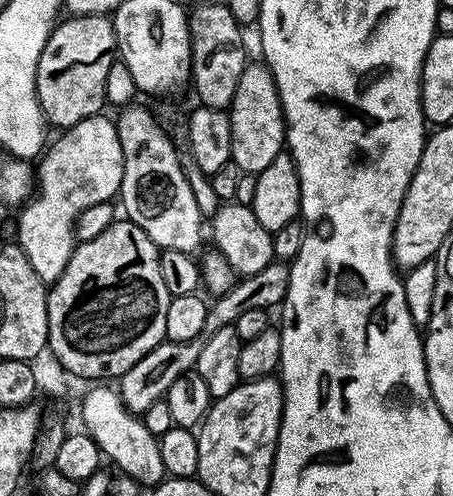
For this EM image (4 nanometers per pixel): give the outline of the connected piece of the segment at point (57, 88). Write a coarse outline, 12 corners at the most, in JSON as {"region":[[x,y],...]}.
{"region":[[107,16],[63,18],[36,69],[47,124],[107,106]]}

